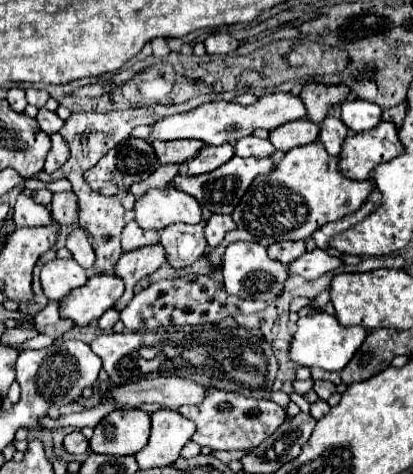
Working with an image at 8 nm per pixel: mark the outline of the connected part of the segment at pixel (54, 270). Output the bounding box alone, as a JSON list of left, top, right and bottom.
[40,258,88,302]

